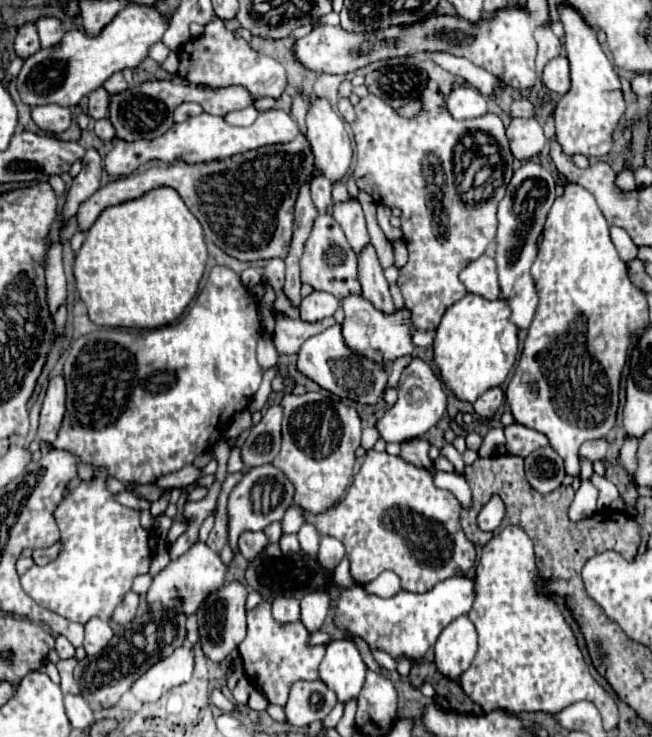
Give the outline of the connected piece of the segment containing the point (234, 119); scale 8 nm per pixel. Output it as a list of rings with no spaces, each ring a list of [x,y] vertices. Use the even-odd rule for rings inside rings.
[[[250,105],[250,107],[246,107],[246,109],[240,109],[240,111],[232,111],[232,113],[228,113],[224,119],[226,119],[230,125],[240,125],[240,127],[244,127],[244,125],[254,123],[256,117],[258,117],[258,111]]]

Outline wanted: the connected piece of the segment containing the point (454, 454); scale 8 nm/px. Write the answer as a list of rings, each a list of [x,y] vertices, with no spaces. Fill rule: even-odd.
[[[452,443],[444,445],[444,447],[440,449],[440,453],[442,453],[442,455],[444,455],[444,457],[446,457],[454,467],[456,467],[456,473],[462,473],[462,471],[464,471],[464,467],[466,467],[466,465],[464,465],[464,461],[462,461],[462,455],[454,449],[454,445],[452,445]]]

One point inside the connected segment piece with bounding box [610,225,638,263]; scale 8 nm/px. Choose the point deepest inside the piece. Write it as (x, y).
(624, 245)

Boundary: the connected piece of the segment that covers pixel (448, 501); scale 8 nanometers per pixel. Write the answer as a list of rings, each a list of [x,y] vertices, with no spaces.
[[[370,449],[366,451],[362,467],[354,475],[354,481],[350,483],[344,499],[320,515],[306,513],[306,519],[318,531],[328,531],[328,535],[344,543],[348,557],[350,557],[350,573],[356,583],[366,585],[374,581],[386,569],[386,571],[394,571],[400,577],[404,591],[424,593],[424,591],[430,591],[436,583],[452,575],[466,573],[474,567],[476,549],[466,539],[460,527],[460,509],[462,507],[458,499],[450,491],[438,489],[432,483],[430,471],[422,467],[414,467],[412,463],[404,461],[398,455],[394,457],[394,455],[388,455],[386,451],[378,453]]]

